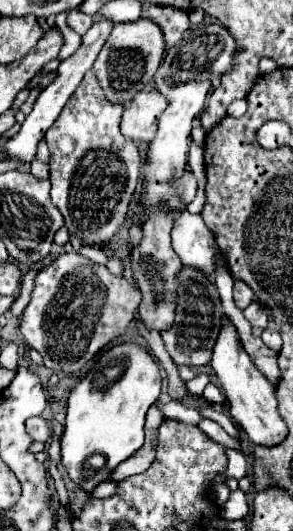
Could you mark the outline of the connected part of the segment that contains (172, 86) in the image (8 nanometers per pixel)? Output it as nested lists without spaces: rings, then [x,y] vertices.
[[[198,24],[194,28],[188,28],[188,32],[184,34],[184,40],[172,48],[168,52],[168,56],[164,58],[164,62],[160,64],[156,76],[154,76],[154,82],[156,82],[156,88],[160,94],[164,94],[168,98],[168,108],[164,110],[162,118],[160,118],[160,124],[158,124],[158,132],[156,132],[156,138],[150,142],[150,148],[148,148],[148,164],[144,166],[144,184],[146,188],[142,190],[142,198],[140,202],[144,206],[154,206],[154,204],[164,204],[164,206],[170,206],[172,210],[176,208],[184,208],[184,204],[180,202],[180,198],[174,194],[174,190],[168,186],[168,180],[172,178],[180,178],[184,168],[186,168],[186,158],[188,158],[188,144],[190,144],[190,130],[192,130],[192,120],[204,110],[204,102],[206,102],[206,94],[210,92],[212,88],[212,80],[214,78],[220,78],[224,72],[228,72],[238,56],[238,44],[236,44],[236,38],[228,32],[226,26],[222,24]]]

